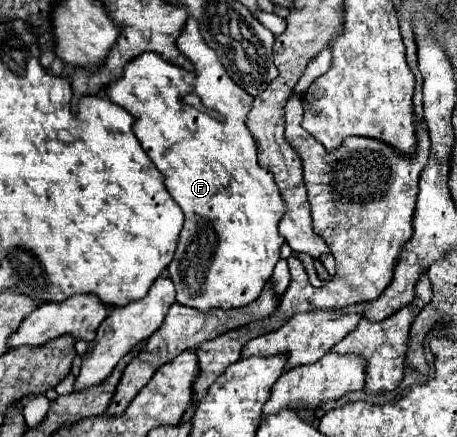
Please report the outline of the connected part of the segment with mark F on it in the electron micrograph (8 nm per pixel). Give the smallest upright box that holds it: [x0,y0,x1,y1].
[105,17,285,309]

